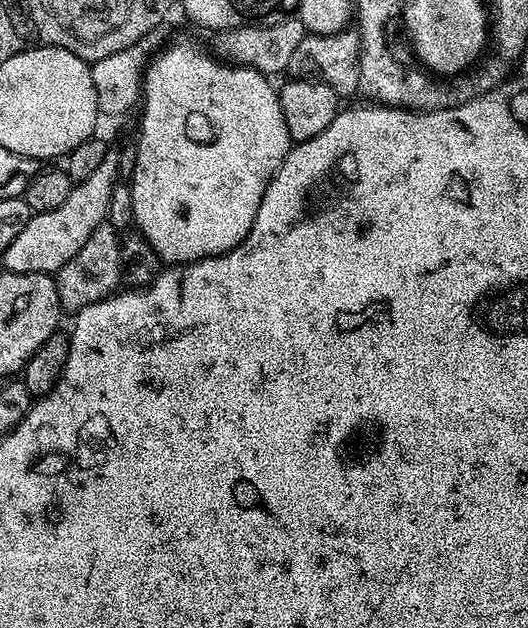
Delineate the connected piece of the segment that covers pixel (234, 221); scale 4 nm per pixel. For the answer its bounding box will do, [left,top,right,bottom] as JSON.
[128,39,291,265]

